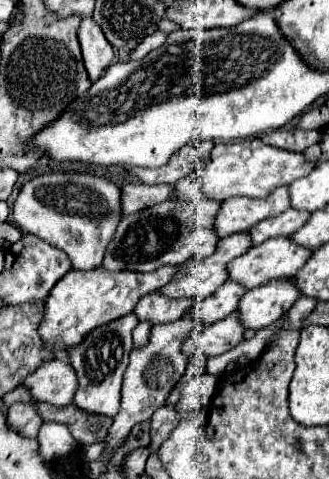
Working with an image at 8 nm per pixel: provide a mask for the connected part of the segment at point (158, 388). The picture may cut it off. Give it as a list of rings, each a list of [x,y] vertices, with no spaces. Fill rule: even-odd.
[[[187,315],[181,317],[179,321],[173,321],[173,323],[153,325],[151,341],[147,341],[147,345],[143,345],[143,349],[131,351],[131,363],[129,363],[125,377],[123,377],[121,411],[115,415],[115,423],[109,431],[109,435],[105,437],[107,449],[117,447],[137,423],[149,421],[151,415],[155,413],[155,409],[163,407],[167,403],[171,389],[179,383],[179,379],[185,373],[187,359],[183,359],[181,347],[183,347],[183,341],[187,339],[187,335],[191,331],[193,331],[193,319],[187,317]]]

